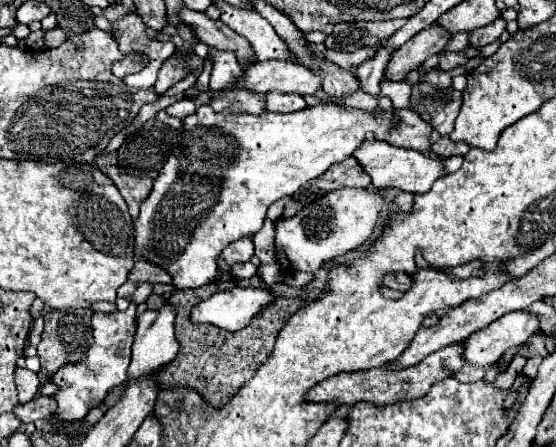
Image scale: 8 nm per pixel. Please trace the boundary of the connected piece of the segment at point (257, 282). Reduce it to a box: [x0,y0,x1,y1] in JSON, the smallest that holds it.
[157,275,303,407]

